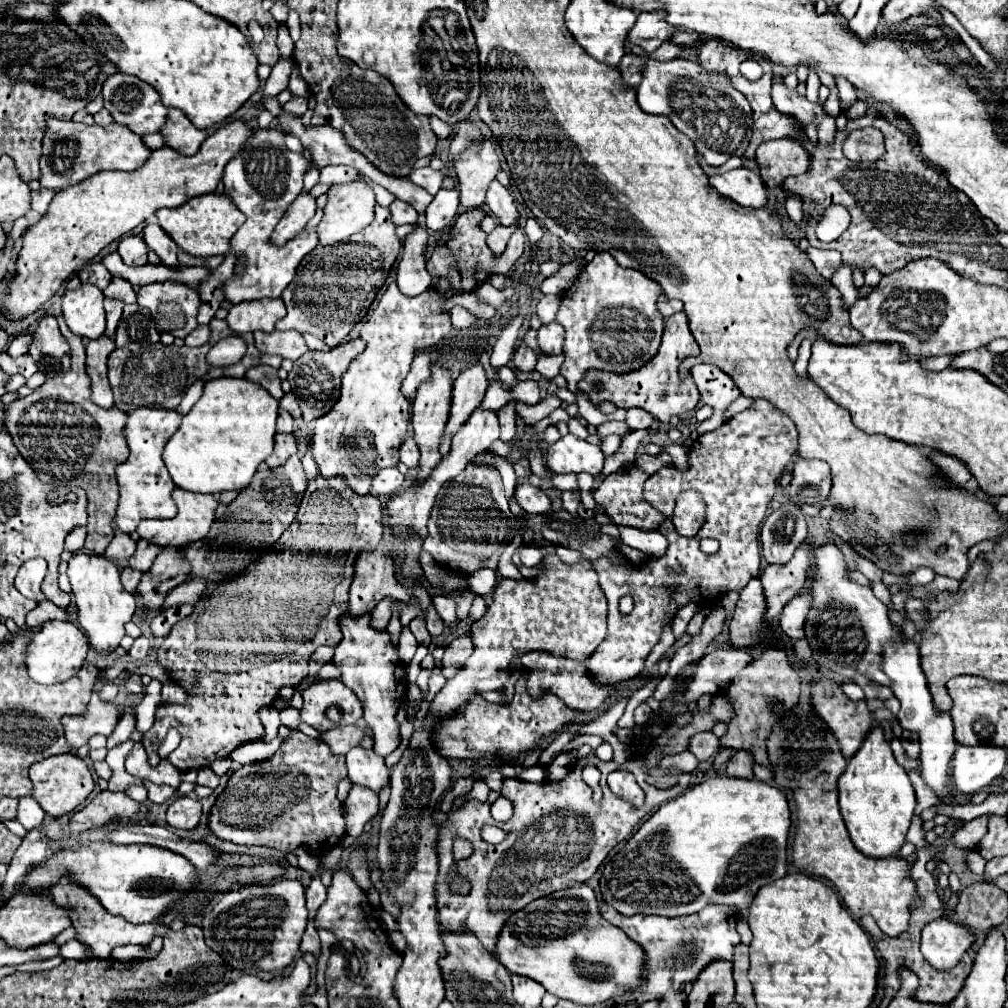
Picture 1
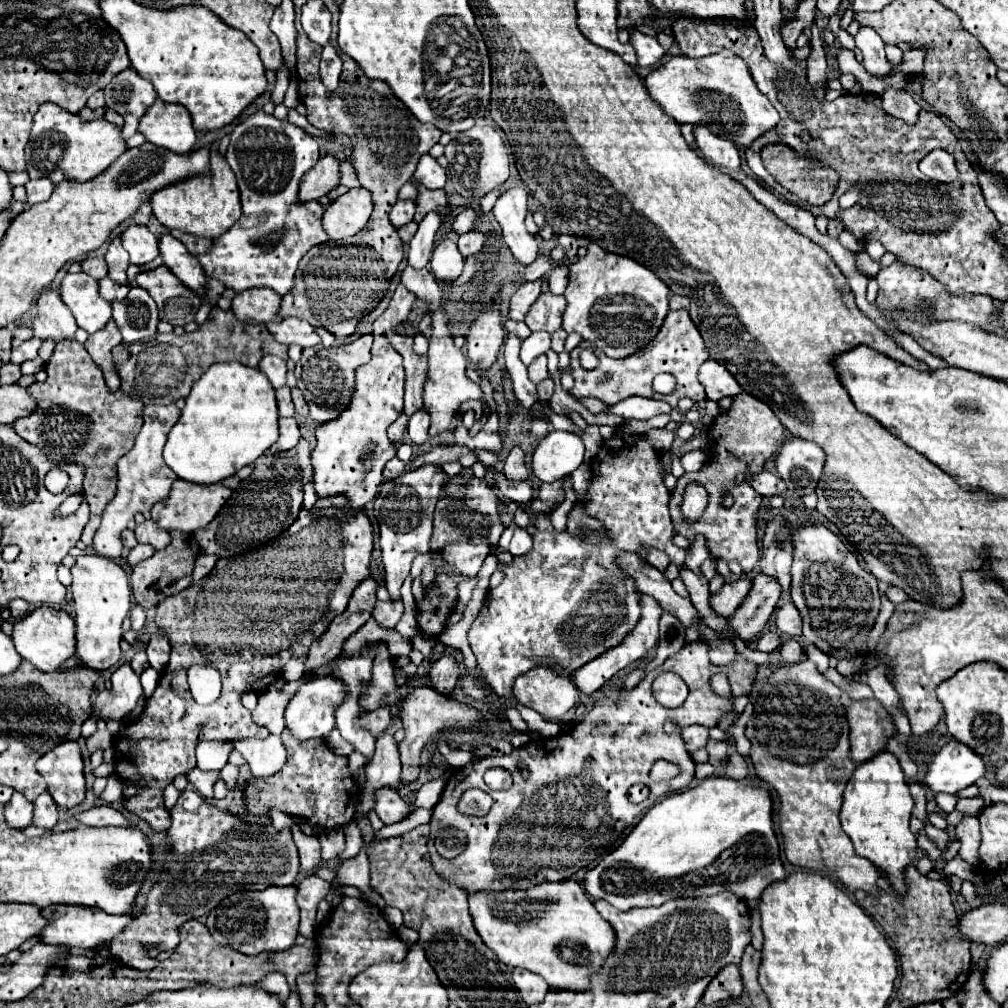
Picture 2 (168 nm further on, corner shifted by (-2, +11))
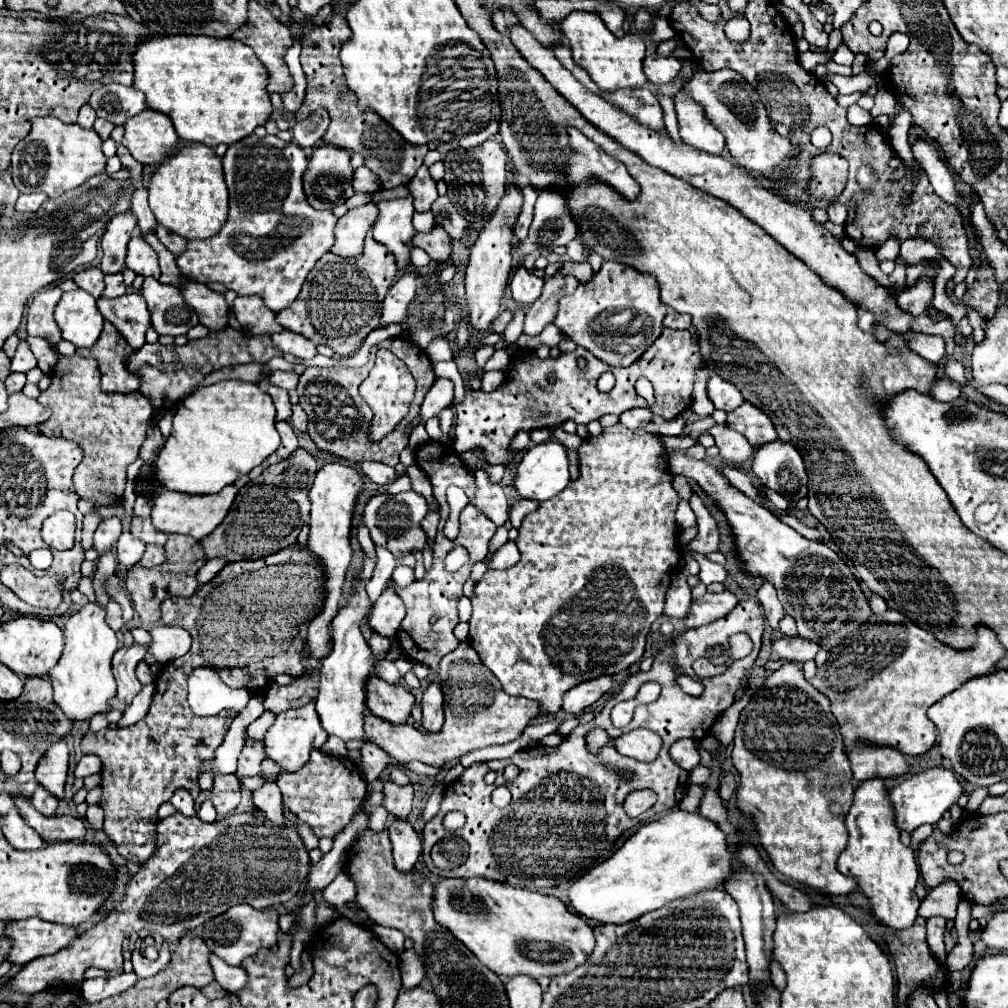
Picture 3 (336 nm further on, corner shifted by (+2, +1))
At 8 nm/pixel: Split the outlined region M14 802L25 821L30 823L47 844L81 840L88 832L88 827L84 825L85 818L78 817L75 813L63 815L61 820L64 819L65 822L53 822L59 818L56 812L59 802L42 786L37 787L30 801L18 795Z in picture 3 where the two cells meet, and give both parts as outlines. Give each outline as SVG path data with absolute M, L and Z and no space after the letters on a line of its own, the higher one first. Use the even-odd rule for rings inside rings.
M42 786L37 787L37 790L33 792L30 802L35 807L35 811L43 816L54 816L59 803L55 796L47 792L47 789L42 788Z
M20 795L15 797L14 802L25 821L30 823L47 844L81 840L88 832L88 827L84 825L85 818L78 817L75 813L63 815L61 820L64 819L65 822L53 822L59 818L57 812L54 816L43 816L35 811L30 801Z

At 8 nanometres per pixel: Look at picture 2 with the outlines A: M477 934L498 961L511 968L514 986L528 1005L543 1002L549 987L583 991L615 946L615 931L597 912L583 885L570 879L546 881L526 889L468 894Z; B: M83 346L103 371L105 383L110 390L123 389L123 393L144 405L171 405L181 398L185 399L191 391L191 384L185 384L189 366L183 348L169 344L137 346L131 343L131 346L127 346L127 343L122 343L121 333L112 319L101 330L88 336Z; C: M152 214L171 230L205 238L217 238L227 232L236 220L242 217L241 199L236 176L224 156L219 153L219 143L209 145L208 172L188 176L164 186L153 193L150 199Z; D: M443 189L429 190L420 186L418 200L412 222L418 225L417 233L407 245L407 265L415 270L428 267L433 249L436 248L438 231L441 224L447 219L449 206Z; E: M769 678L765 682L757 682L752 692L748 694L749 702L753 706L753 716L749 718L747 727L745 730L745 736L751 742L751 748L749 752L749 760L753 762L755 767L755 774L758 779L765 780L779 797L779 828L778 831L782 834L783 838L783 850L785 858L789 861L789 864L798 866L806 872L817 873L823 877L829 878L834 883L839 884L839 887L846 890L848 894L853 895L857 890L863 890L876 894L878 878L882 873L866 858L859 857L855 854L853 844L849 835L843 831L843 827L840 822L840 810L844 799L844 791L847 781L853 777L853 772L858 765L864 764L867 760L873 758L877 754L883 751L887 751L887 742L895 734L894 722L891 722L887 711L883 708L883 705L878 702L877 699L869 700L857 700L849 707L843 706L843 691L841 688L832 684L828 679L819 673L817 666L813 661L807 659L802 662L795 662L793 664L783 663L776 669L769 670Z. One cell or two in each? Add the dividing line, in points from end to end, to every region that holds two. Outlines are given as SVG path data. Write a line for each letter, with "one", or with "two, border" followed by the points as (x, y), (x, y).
A: two, border (511, 969), (515, 967), (528, 969), (537, 973), (550, 985)
B: two, border (121, 343), (111, 351), (114, 366), (119, 377), (120, 388)
C: one
D: two, border (444, 220), (438, 213), (431, 211), (417, 224)
E: two, border (846, 707), (845, 714), (849, 727), (849, 752), (857, 765)

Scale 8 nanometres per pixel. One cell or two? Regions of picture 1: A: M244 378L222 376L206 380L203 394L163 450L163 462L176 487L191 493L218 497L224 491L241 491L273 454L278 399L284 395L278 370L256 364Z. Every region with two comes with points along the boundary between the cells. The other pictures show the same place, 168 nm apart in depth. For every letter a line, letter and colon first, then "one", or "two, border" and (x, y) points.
A: two, border (244, 378), (261, 384), (277, 400)

